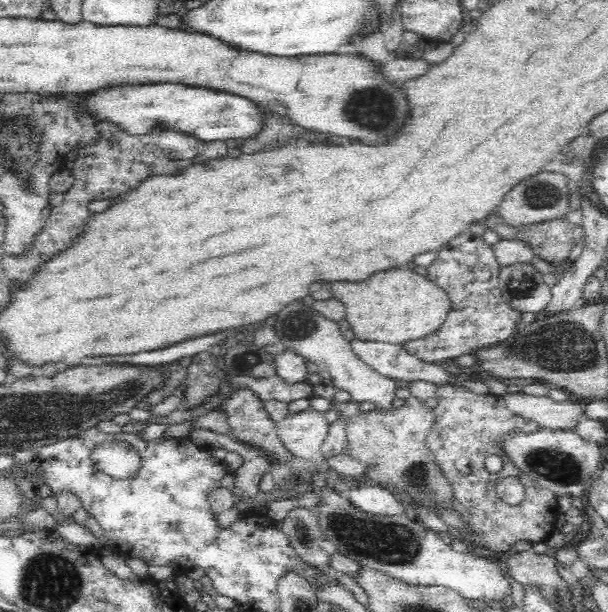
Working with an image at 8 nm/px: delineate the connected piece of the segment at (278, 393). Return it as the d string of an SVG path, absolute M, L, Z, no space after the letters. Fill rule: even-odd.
M226 368L225 378L228 378L230 388L237 385L244 385L250 387L263 401L275 400L289 403L295 399L308 399L313 396L311 390L312 385L308 385L305 381L299 381L293 384L287 383L283 377L278 374L259 378L257 376L236 375Z

